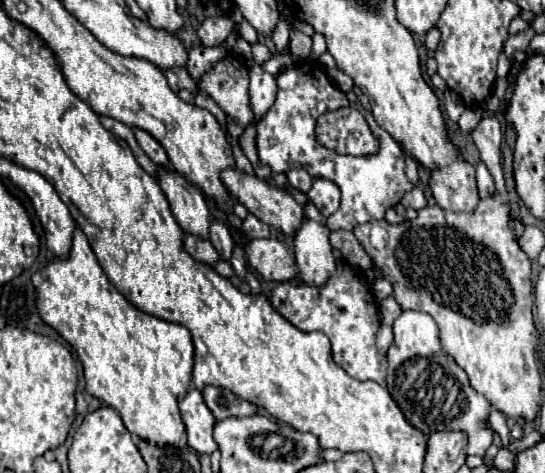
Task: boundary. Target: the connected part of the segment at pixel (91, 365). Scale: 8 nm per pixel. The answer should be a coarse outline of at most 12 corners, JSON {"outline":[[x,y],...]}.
{"outline":[[80,228],[32,276],[86,392],[190,450],[188,328],[132,306]]}

